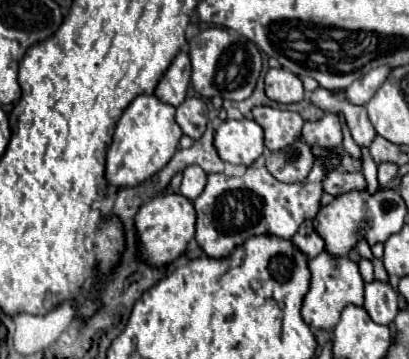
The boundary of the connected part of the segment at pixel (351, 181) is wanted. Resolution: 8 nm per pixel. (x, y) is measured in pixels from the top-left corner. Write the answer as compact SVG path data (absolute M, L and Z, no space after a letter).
M329 169L327 175L323 177L323 189L329 195L343 195L347 191L353 189L365 189L365 177L363 173L349 173L349 171L341 171L341 169Z

